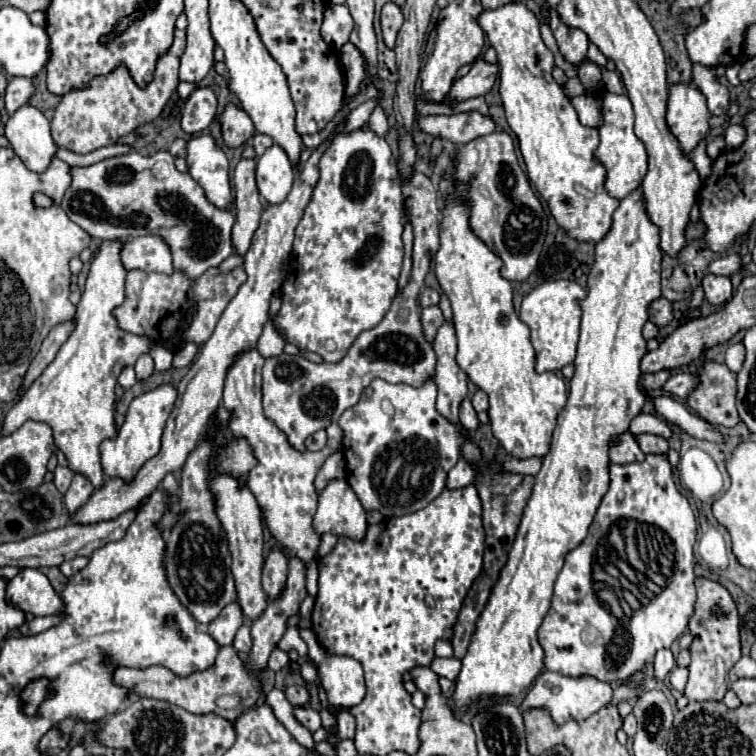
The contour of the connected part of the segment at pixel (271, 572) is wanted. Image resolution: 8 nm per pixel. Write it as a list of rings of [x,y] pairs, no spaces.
[[[276,547],[268,555],[268,559],[264,563],[264,571],[262,571],[262,589],[270,601],[280,597],[280,593],[284,591],[284,585],[286,585],[286,577],[288,577],[288,559]]]

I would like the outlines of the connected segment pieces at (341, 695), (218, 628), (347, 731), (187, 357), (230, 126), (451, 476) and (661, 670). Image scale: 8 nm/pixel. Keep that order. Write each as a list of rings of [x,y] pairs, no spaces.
[[[300,629],[300,637],[308,645],[310,659],[320,667],[330,709],[334,711],[336,707],[352,707],[360,703],[366,693],[362,665],[352,657],[336,657],[326,653],[310,629]]]
[[[234,601],[230,605],[226,605],[220,615],[210,623],[208,627],[208,633],[212,635],[212,639],[224,647],[224,645],[232,645],[234,641],[234,635],[238,631],[238,627],[244,623],[244,615],[242,615],[242,609],[240,605]]]
[[[348,711],[338,713],[338,737],[340,739],[354,739],[354,717]]]
[[[187,342],[173,352],[173,368],[182,368],[191,365],[198,352],[198,345]]]
[[[230,103],[230,105],[224,109],[224,113],[222,113],[222,117],[220,117],[220,123],[222,123],[224,141],[226,141],[226,145],[230,145],[230,147],[242,145],[244,141],[248,141],[248,139],[256,133],[250,117],[248,117],[238,105],[234,105],[234,103]]]
[[[460,459],[450,471],[448,471],[448,479],[446,479],[446,487],[448,489],[462,489],[466,485],[474,483],[474,469],[468,461]]]
[[[662,649],[656,653],[654,661],[652,661],[652,675],[656,681],[664,681],[668,677],[668,673],[676,667],[676,661],[674,661],[674,655],[670,653],[670,649]]]

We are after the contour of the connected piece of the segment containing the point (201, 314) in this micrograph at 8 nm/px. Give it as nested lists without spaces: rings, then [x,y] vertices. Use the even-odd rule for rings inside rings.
[[[238,267],[230,275],[218,273],[218,269],[206,271],[196,283],[190,283],[182,273],[174,273],[172,277],[162,273],[144,273],[144,271],[128,271],[126,273],[126,299],[122,305],[114,309],[116,323],[122,331],[134,333],[134,335],[148,335],[154,339],[154,343],[164,345],[170,335],[174,335],[178,323],[186,313],[192,313],[192,325],[188,331],[184,331],[184,341],[206,341],[220,315],[224,313],[228,301],[236,295],[238,287],[246,281],[246,273],[242,267]]]

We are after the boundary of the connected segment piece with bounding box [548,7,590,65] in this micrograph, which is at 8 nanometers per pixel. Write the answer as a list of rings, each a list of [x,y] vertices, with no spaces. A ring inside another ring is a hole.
[[[556,7],[548,9],[548,25],[556,37],[556,43],[560,47],[560,53],[566,57],[566,61],[574,63],[574,65],[582,65],[586,59],[586,51],[588,51],[588,37],[584,31],[574,29],[564,25],[564,21],[560,19]]]

